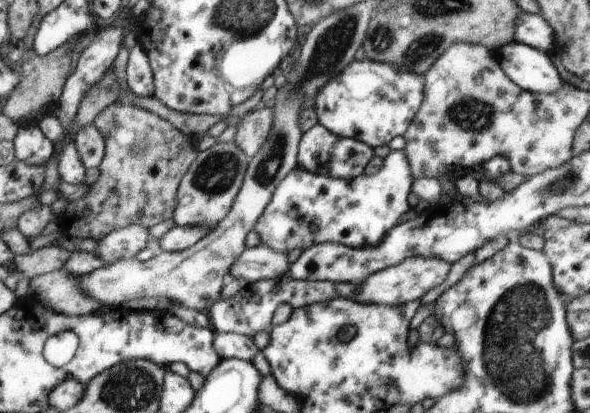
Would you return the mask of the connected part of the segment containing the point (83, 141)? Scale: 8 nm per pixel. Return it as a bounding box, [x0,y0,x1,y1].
[73,124,105,169]

